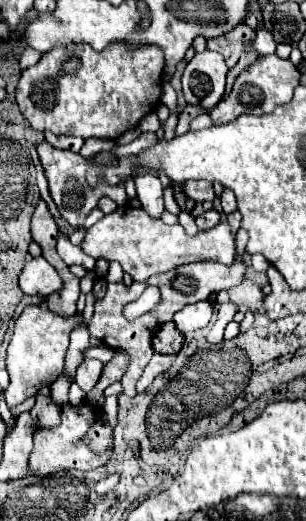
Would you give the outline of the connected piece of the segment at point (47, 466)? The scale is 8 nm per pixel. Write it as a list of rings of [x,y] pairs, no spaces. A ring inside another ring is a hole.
[[[66,404],[66,406],[62,406],[60,426],[50,428],[50,430],[36,430],[34,432],[34,450],[30,452],[30,460],[28,460],[30,468],[36,470],[40,476],[46,476],[46,474],[54,474],[54,472],[60,472],[60,470],[72,470],[72,468],[94,470],[94,468],[106,464],[110,460],[112,450],[98,456],[88,446],[80,444],[80,440],[86,436],[86,432],[90,430],[94,420],[96,420],[96,410],[90,404],[84,404],[84,406]]]

